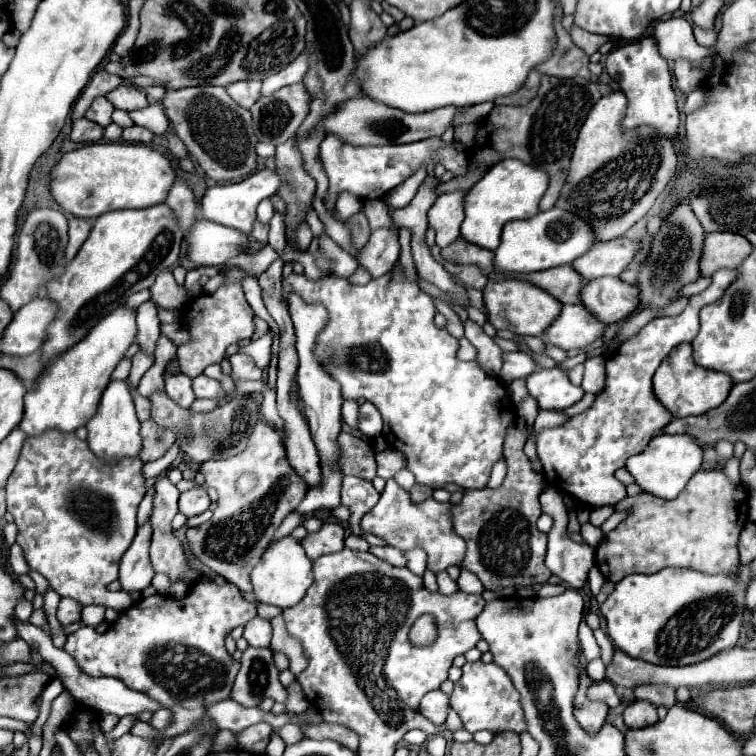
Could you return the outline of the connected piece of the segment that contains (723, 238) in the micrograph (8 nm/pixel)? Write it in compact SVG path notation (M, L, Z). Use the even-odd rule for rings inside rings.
M708 233L700 257L700 275L710 277L718 269L736 269L750 251L752 245L738 233Z

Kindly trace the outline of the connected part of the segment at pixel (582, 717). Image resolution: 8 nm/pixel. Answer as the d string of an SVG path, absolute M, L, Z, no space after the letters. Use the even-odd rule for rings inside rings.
M582 669L580 689L578 689L576 699L574 699L574 717L578 719L578 723L584 727L584 731L588 735L596 735L602 729L604 721L606 721L608 705L598 703L598 701L588 701L588 697L586 697L588 685L592 685L592 681L588 679L586 671Z

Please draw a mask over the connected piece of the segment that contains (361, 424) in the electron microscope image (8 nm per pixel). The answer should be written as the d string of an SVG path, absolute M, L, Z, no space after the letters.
M362 403L360 405L360 417L358 417L358 429L366 435L366 437L378 437L382 433L382 417L378 413L378 409L372 403Z

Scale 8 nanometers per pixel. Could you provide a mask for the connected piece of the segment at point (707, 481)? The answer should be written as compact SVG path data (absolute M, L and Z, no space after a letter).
M722 465L700 469L672 501L638 493L622 499L614 509L628 511L628 517L596 547L598 569L614 583L632 573L658 573L664 567L694 569L708 575L734 575L740 569L738 537L748 521L748 489L742 481L730 481Z

